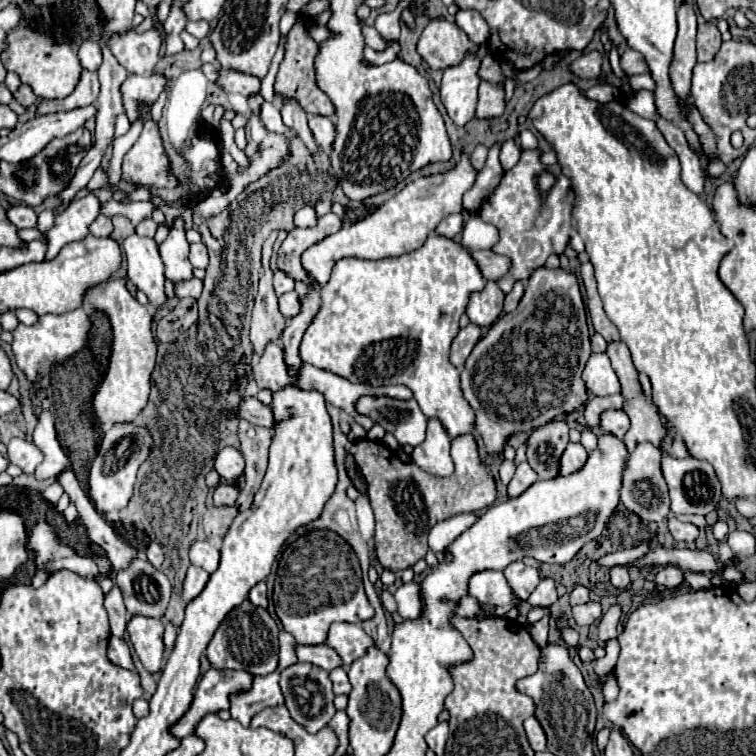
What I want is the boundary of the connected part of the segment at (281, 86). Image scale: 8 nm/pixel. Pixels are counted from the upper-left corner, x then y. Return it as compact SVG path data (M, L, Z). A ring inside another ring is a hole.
M299 16L295 26L291 28L291 32L287 34L287 42L285 42L285 56L283 62L279 66L277 72L277 82L275 82L275 92L277 98L281 96L293 96L299 100L299 104L303 106L305 112L309 114L319 114L319 116L335 116L335 106L331 104L329 96L323 94L323 90L319 90L319 86L315 84L315 56L319 54L319 44L309 36L309 18Z

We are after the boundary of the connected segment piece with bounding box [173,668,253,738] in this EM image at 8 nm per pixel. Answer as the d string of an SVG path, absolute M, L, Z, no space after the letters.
M209 668L201 678L195 698L187 714L173 726L173 734L177 738L191 736L205 714L217 714L219 710L229 710L229 696L235 692L251 690L253 676L249 672L223 672L217 668Z

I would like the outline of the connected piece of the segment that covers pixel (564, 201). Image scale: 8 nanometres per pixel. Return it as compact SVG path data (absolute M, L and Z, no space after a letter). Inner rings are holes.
M521 150L521 158L515 168L503 174L501 184L495 188L495 192L483 202L481 206L481 218L491 222L499 228L501 240L493 246L497 254L505 254L511 258L513 268L507 276L503 276L497 284L503 290L503 294L511 292L513 284L517 280L527 280L531 272L541 268L545 260L555 254L563 256L567 244L569 244L569 232L571 232L571 210L575 204L575 192L571 188L571 182L567 176L561 174L561 166L545 166L541 164L541 150ZM543 172L553 174L555 184L549 188L549 192L543 196L539 192L539 176Z

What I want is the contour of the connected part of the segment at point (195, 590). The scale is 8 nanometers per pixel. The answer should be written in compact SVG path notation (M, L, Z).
M189 566L185 580L183 580L183 600L191 602L195 596L199 596L199 592L205 588L209 580L209 574L199 568L199 566Z

